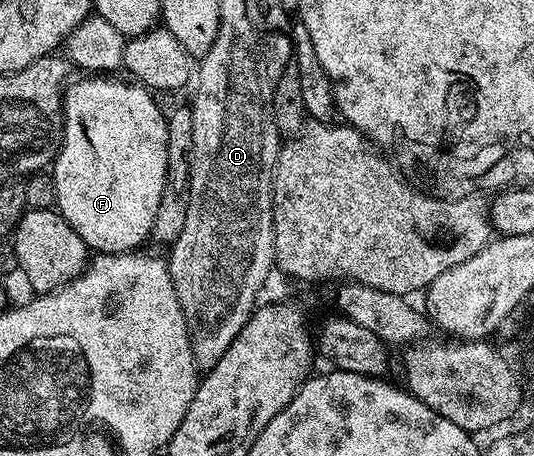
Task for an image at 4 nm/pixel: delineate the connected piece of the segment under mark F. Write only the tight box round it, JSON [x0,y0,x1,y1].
[51,74,167,254]

